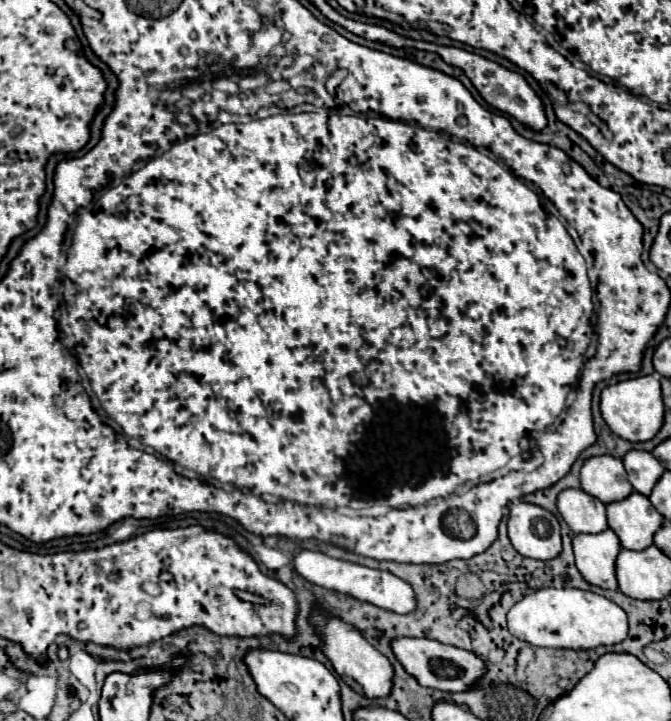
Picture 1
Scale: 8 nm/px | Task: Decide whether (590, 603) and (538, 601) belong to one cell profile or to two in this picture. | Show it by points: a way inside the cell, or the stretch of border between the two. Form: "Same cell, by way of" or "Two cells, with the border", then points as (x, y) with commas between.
Same cell, by way of (558, 614)

